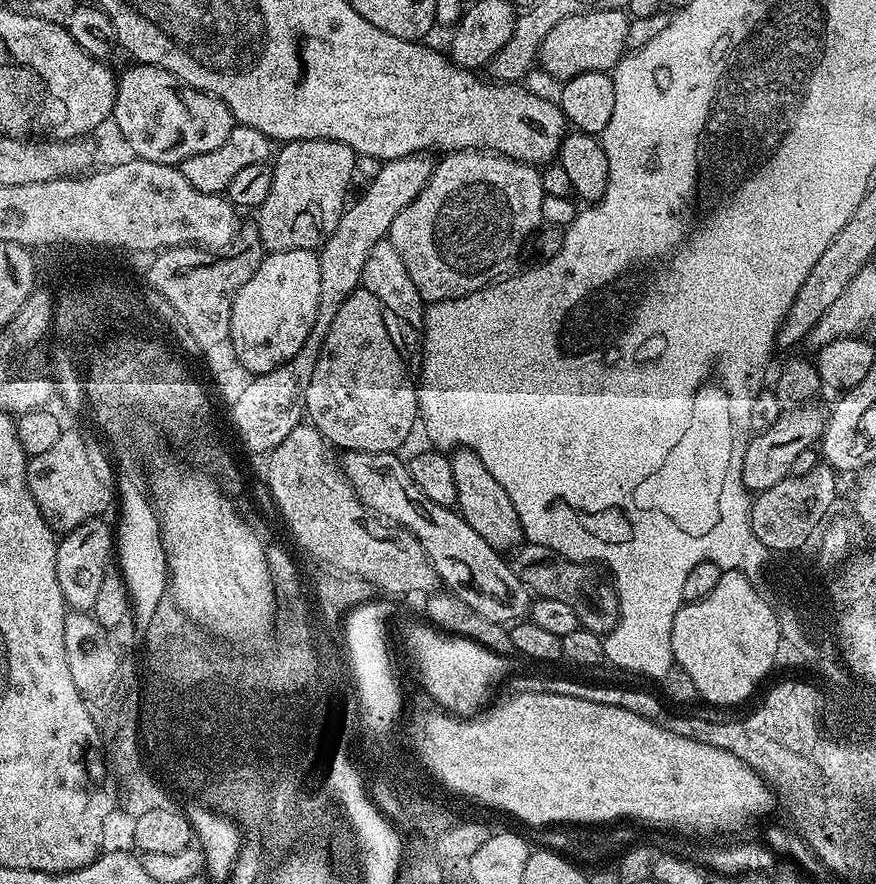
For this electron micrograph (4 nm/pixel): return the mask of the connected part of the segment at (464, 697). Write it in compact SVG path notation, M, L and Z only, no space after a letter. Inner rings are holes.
M423 619L420 620L408 621L402 628L402 634L407 650L412 652L412 664L420 675L423 691L449 713L479 713L489 703L487 700L492 688L498 687L499 684L501 687L508 677L513 675L513 661L480 643L464 636L441 632Z

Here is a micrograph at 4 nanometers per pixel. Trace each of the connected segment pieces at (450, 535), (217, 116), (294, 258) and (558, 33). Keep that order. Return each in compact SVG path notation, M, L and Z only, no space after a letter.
M344 452L338 463L365 508L414 534L432 560L433 573L447 591L466 602L470 610L478 610L482 618L490 618L490 622L508 626L523 621L534 600L518 574L514 574L511 563L505 557L503 560L503 555L468 525L459 511L425 500L414 478L410 478L407 463L400 458L394 452Z
M136 62L131 66L119 73L111 119L123 134L123 143L129 144L139 159L179 166L194 154L218 150L230 138L234 127L232 111L220 97L177 86L174 77L155 64Z
M313 249L268 252L232 303L228 340L238 362L246 370L259 374L294 358L312 332L319 297L320 258Z
M618 8L594 10L562 18L562 22L558 22L558 26L554 26L554 30L550 30L542 42L539 67L544 67L556 82L587 72L611 73L626 52L629 19L627 11Z

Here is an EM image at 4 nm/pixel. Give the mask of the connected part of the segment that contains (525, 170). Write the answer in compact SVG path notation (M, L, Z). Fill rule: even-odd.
M465 150L463 152L449 152L443 157L444 161L437 163L432 170L430 182L398 218L390 226L387 239L398 250L398 255L402 257L402 263L406 265L406 274L410 274L410 279L414 281L414 286L418 286L418 294L425 302L435 302L437 300L453 300L459 296L465 296L471 292L477 292L479 288L485 288L505 276L513 275L517 271L516 263L520 260L520 247L524 244L524 239L531 237L542 224L542 202L544 201L544 191L542 190L541 169L539 167L523 164L517 160L512 160L508 156L498 156L494 152L483 150Z

